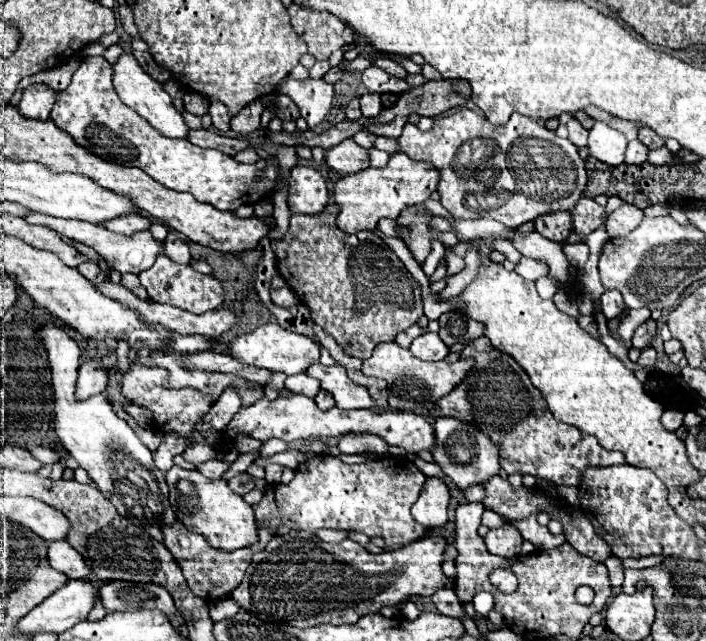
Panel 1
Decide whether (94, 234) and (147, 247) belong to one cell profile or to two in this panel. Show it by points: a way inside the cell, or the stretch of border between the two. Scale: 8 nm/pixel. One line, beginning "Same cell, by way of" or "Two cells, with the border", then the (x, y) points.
Same cell, by way of (121, 246)

